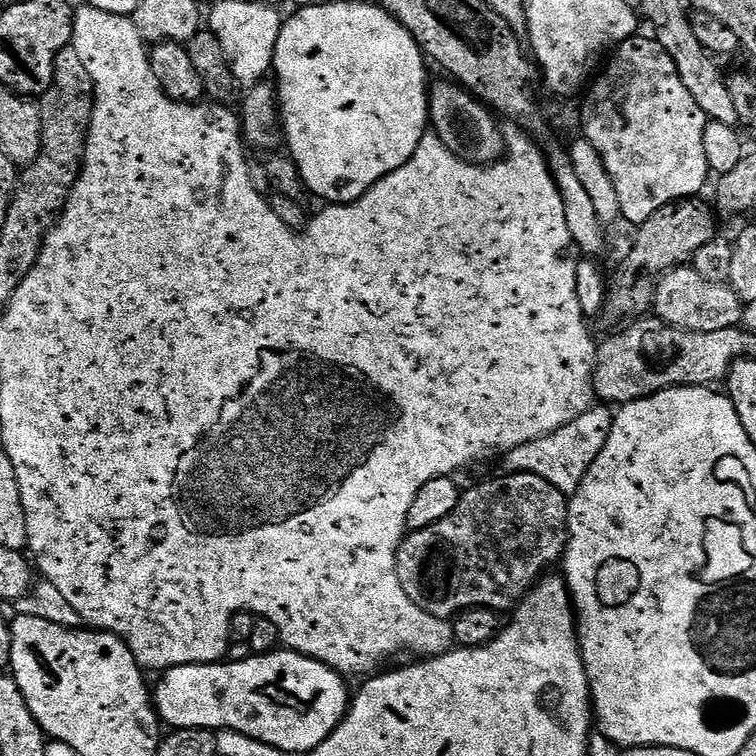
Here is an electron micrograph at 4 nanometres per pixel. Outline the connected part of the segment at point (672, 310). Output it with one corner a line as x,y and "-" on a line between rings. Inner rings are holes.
681,266
657,279
654,312
659,319
675,328
685,328
691,332
709,332
737,327
741,323
740,315
746,312
746,308
741,304
738,294
734,294
734,290
729,288
727,283
709,282
691,266

